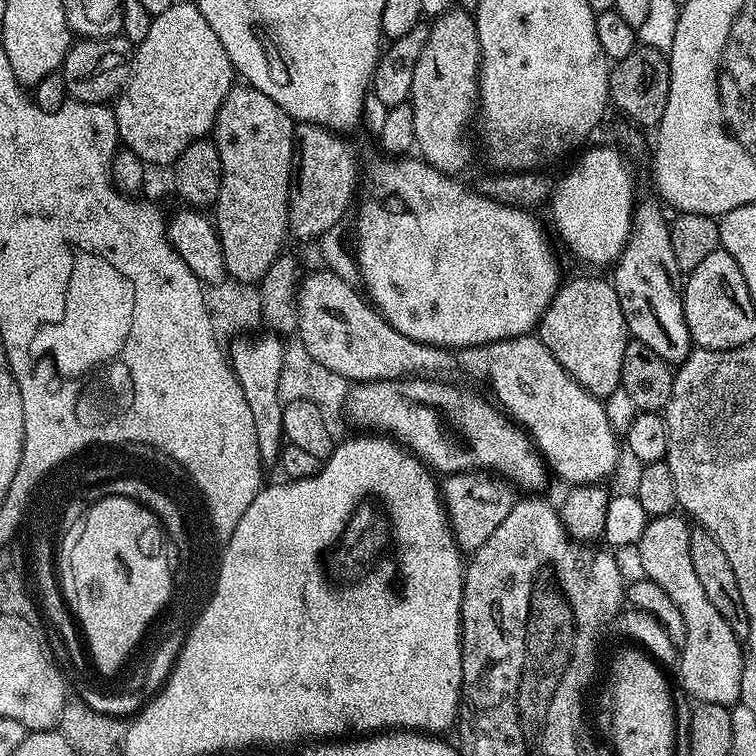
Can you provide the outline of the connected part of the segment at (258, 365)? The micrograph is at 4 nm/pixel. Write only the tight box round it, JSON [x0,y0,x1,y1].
[228,334,285,461]

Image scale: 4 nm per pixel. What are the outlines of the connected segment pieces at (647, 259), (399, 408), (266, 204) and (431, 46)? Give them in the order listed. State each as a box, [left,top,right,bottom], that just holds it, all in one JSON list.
[[610,195,694,366],[346,378,550,494],[210,86,294,285],[410,6,480,175]]

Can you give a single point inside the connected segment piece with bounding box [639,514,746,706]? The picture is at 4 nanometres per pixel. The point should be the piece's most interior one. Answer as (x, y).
(711, 662)

